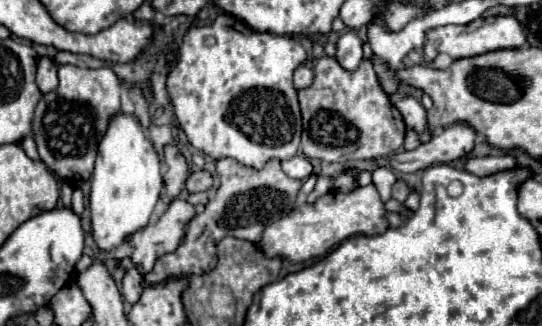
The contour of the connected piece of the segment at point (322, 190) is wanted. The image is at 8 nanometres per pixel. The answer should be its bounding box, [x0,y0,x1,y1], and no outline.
[306,176,334,204]

